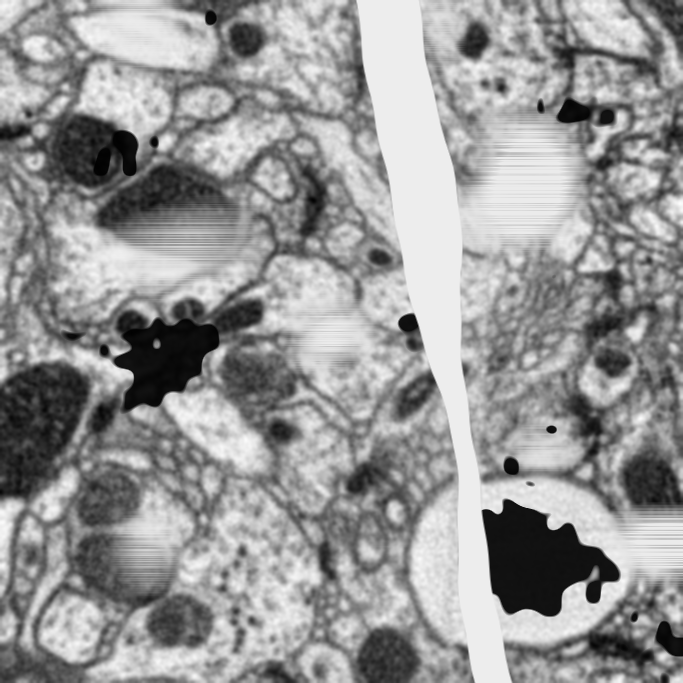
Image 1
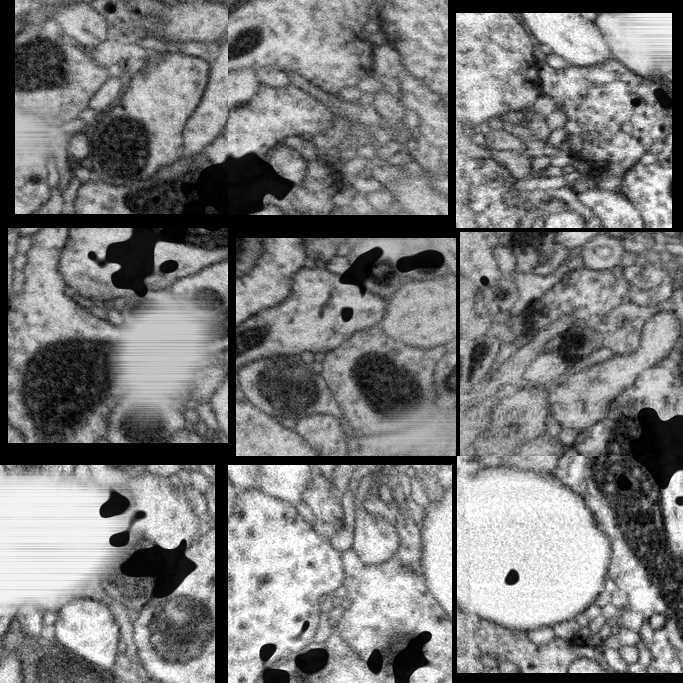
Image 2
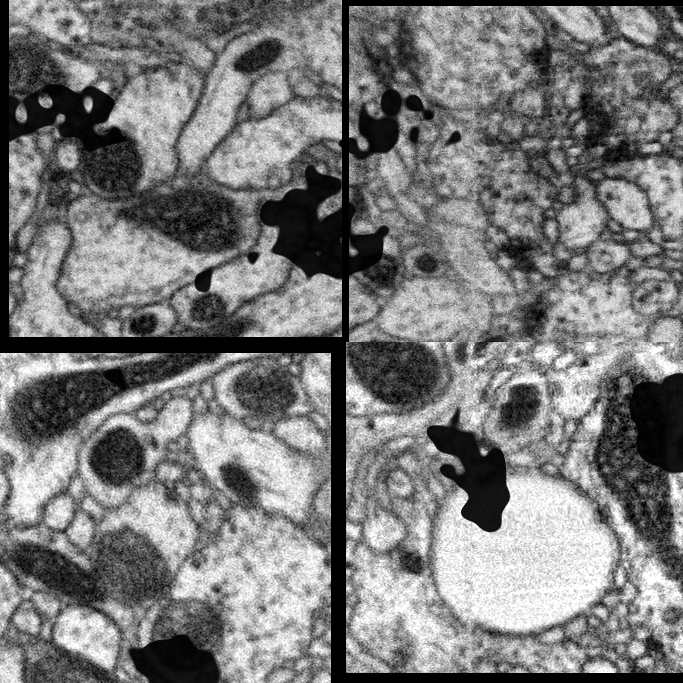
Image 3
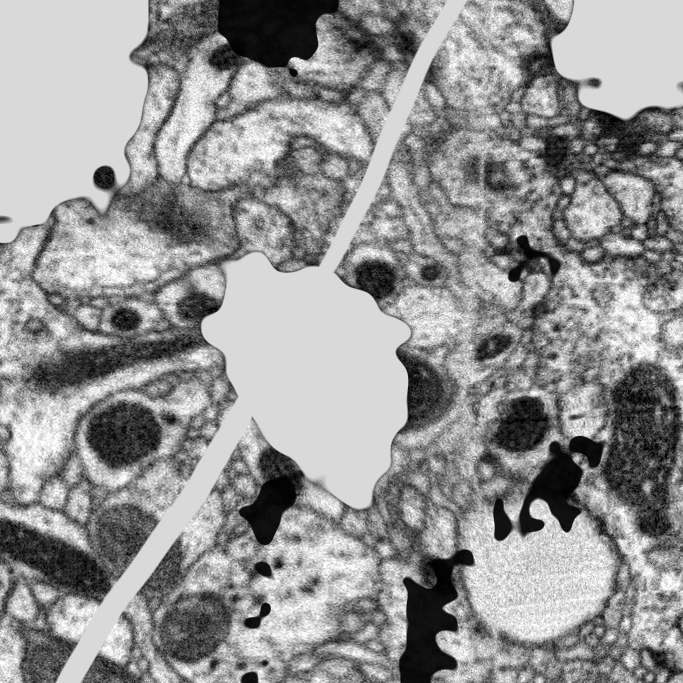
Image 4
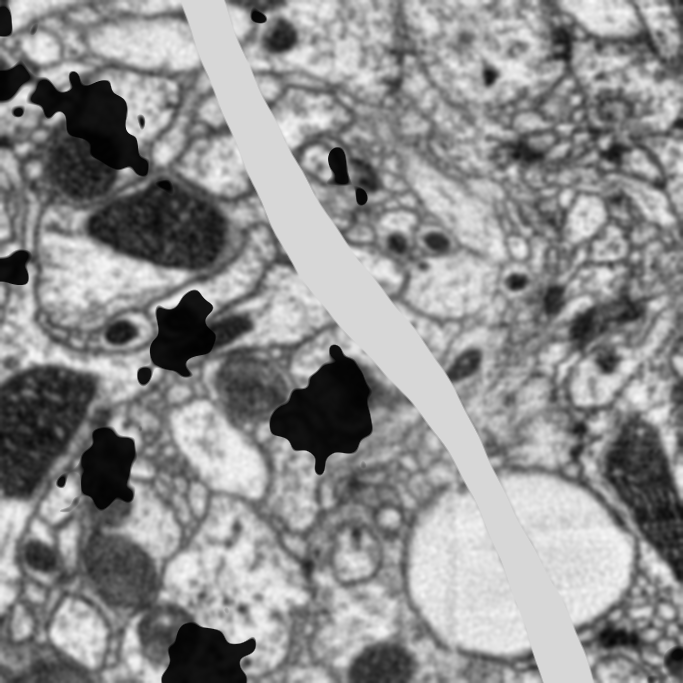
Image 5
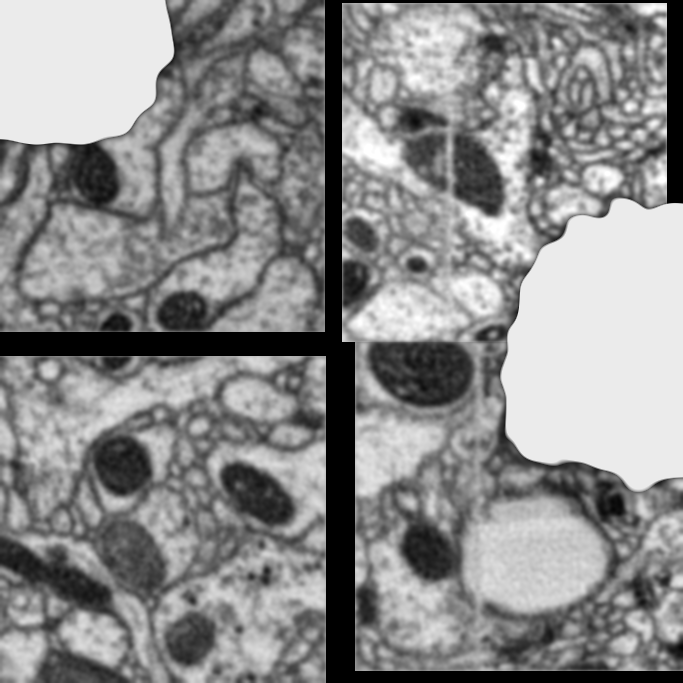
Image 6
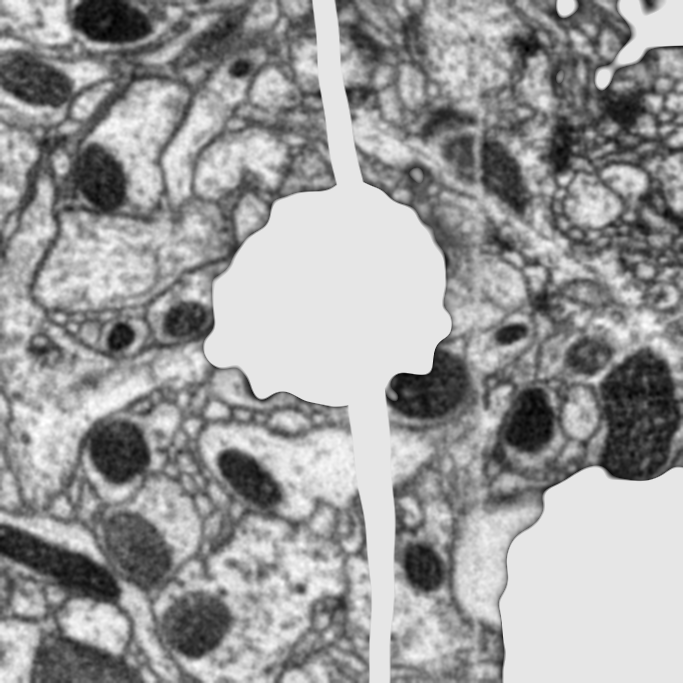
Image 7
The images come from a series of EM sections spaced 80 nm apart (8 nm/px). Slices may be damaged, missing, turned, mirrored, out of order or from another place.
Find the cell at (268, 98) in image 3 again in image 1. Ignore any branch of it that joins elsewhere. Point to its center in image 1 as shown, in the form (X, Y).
(205, 102)

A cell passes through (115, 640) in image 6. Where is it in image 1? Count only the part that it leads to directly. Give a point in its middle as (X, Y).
(70, 626)

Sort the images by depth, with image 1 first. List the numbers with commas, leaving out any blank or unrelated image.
1, 5, 2, 3, 4, 7, 6

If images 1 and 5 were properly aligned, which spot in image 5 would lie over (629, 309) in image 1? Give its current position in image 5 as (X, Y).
(633, 303)

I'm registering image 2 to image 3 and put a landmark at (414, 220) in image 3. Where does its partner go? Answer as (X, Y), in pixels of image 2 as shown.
(399, 201)

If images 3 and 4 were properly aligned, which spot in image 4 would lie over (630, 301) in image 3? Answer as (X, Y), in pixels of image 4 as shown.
(638, 296)

